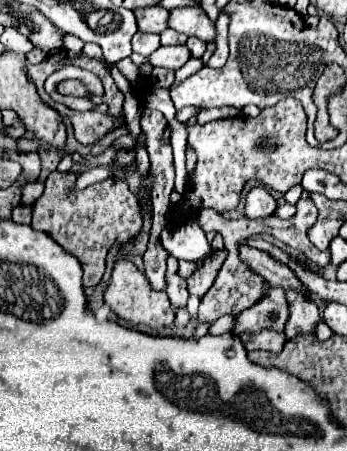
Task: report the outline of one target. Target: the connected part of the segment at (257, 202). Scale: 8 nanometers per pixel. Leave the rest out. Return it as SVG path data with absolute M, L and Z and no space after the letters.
M254 187L246 195L246 205L244 205L244 215L248 219L260 219L260 217L270 217L276 211L276 199L264 189L264 187Z

